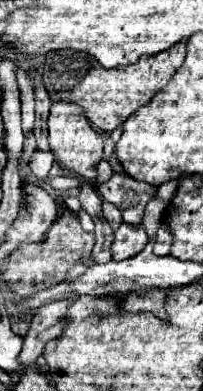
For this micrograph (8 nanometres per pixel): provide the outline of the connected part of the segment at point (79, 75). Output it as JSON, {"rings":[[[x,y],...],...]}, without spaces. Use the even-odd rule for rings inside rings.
{"rings":[[[185,44],[171,46],[165,52],[139,58],[135,64],[113,70],[97,66],[93,58],[89,58],[89,54],[73,54],[73,50],[59,50],[57,54],[45,56],[41,78],[51,100],[79,104],[87,120],[95,128],[111,132],[117,126],[121,126],[137,108],[145,106],[159,90],[163,90],[177,72],[177,68],[183,64],[183,60],[185,60]]]}

